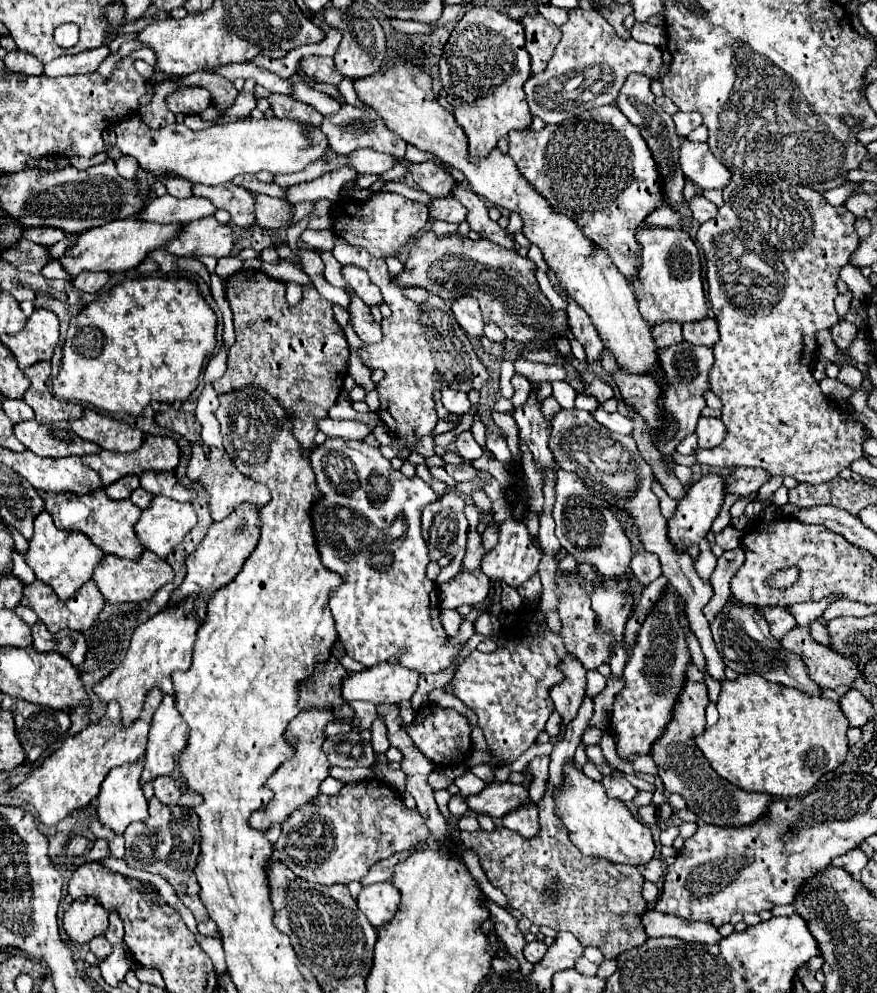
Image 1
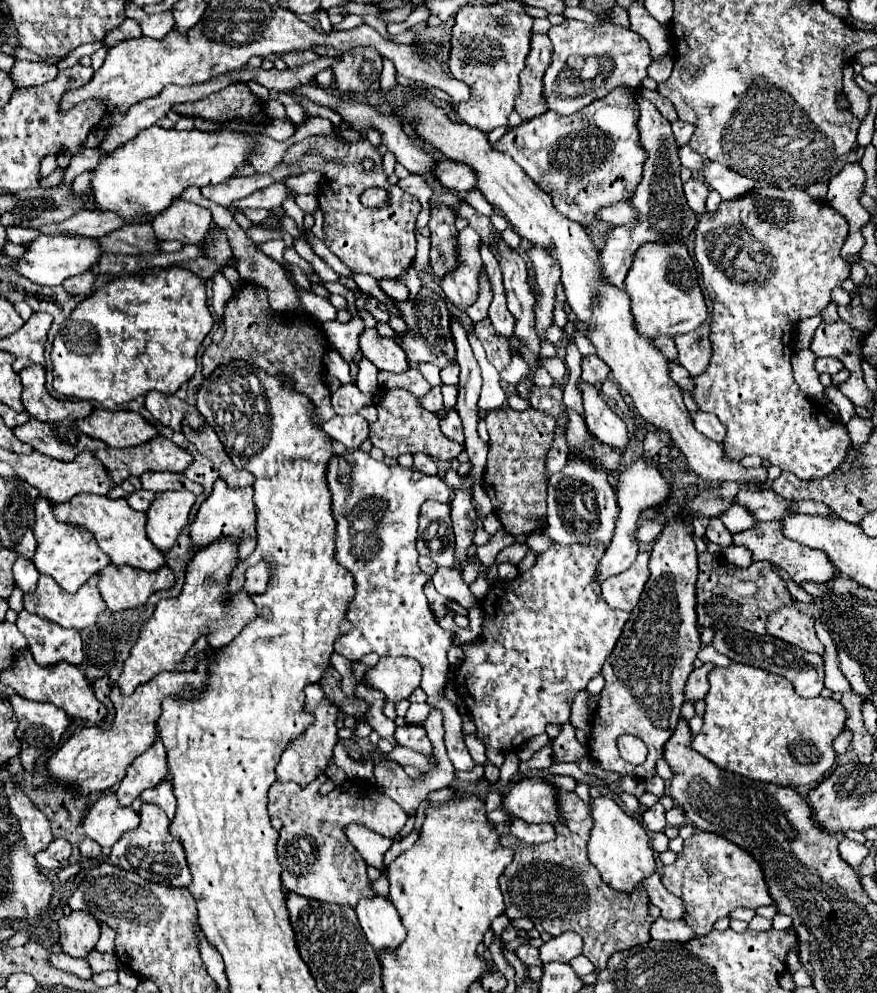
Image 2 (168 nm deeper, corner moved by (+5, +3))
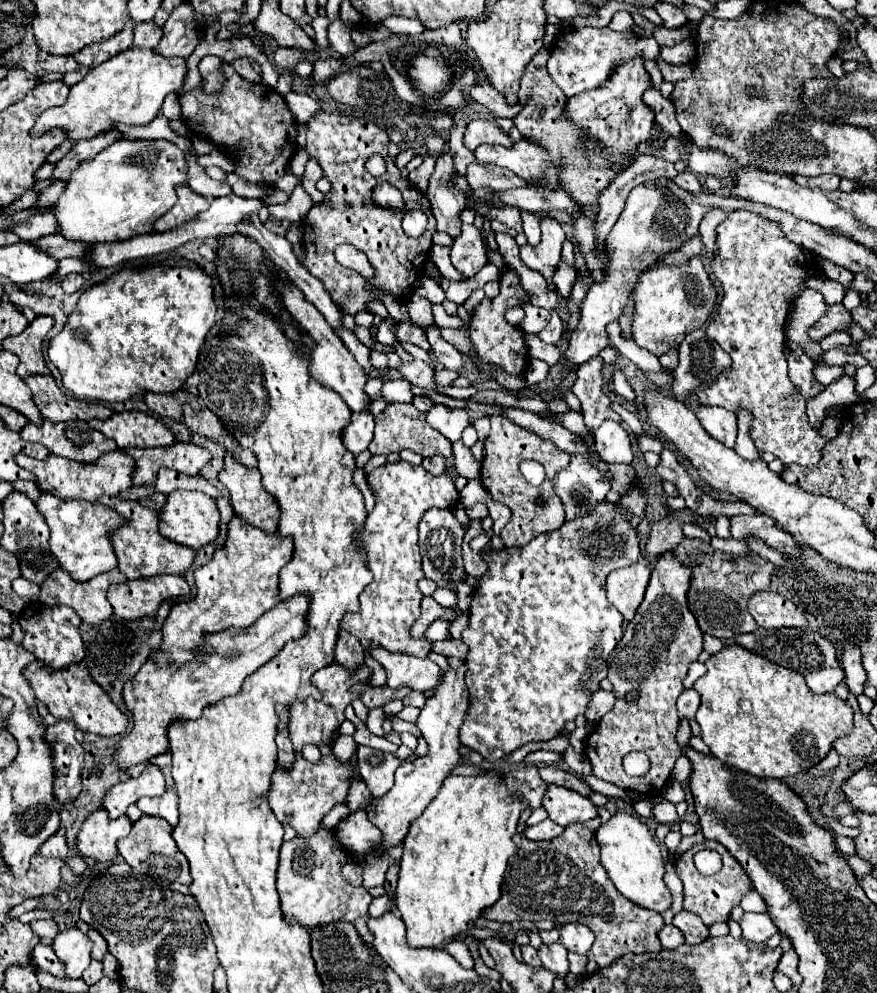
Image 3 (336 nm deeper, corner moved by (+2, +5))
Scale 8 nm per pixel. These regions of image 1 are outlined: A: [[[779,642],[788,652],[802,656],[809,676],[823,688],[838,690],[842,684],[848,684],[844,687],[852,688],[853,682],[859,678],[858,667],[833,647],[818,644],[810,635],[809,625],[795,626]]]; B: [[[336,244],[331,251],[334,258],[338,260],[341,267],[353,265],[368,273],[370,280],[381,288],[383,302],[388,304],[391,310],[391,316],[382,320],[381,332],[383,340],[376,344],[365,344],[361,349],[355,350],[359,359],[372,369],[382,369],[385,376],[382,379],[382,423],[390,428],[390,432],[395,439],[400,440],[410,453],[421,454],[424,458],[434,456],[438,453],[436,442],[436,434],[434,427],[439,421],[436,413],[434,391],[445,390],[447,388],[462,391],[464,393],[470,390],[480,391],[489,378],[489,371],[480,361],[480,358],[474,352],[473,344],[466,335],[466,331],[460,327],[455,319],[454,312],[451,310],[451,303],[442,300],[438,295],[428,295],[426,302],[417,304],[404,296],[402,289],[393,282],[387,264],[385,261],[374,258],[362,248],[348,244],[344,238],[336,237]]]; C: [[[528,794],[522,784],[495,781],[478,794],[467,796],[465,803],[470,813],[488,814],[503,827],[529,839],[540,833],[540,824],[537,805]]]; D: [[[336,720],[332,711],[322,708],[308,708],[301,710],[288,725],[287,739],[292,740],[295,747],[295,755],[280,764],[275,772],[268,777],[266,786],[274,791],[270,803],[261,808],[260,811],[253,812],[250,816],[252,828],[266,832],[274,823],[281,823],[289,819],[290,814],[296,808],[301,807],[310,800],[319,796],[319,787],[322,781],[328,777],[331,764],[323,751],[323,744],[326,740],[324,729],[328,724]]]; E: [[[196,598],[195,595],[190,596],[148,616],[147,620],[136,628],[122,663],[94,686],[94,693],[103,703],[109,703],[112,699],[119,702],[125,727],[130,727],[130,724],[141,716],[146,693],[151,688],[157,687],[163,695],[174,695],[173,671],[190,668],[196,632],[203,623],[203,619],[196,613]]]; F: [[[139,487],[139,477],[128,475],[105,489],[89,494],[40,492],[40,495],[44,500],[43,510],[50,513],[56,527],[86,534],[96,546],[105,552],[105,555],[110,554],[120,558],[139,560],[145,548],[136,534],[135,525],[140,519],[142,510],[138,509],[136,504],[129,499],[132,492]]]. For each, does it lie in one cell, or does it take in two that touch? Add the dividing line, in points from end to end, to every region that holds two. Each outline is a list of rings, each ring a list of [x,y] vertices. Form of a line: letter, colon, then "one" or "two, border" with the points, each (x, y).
A: one
B: one
C: two, border (531, 803), (523, 804), (510, 810), (499, 821)
D: one
E: one
F: two, border (105, 489), (105, 493), (111, 499), (128, 499)

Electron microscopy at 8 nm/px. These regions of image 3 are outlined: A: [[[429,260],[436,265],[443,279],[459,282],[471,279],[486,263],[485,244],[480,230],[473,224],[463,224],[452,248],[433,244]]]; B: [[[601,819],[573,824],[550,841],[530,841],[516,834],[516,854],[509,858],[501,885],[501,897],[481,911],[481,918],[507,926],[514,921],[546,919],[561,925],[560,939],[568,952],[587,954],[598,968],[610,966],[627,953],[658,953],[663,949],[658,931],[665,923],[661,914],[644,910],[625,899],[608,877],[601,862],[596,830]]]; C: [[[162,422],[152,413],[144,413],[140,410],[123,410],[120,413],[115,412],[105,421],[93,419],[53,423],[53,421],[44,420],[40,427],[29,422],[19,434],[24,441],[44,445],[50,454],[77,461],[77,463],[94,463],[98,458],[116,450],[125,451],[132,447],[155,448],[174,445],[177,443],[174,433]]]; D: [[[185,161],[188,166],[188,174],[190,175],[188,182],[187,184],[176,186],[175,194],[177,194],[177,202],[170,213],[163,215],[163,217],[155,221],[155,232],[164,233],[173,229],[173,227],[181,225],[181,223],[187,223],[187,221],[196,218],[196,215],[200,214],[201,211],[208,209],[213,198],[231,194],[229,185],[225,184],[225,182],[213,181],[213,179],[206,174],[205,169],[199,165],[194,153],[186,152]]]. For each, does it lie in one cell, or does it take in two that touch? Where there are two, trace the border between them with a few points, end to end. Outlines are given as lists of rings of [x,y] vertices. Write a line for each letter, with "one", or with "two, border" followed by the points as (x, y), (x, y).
A: two, border (451, 248), (449, 251), (450, 262), (466, 278)
B: two, border (562, 926), (566, 922), (582, 922), (593, 933), (594, 940), (587, 953)
C: two, border (88, 421), (93, 427), (110, 438), (115, 443), (117, 449)
D: two, border (187, 184), (199, 193), (210, 200)

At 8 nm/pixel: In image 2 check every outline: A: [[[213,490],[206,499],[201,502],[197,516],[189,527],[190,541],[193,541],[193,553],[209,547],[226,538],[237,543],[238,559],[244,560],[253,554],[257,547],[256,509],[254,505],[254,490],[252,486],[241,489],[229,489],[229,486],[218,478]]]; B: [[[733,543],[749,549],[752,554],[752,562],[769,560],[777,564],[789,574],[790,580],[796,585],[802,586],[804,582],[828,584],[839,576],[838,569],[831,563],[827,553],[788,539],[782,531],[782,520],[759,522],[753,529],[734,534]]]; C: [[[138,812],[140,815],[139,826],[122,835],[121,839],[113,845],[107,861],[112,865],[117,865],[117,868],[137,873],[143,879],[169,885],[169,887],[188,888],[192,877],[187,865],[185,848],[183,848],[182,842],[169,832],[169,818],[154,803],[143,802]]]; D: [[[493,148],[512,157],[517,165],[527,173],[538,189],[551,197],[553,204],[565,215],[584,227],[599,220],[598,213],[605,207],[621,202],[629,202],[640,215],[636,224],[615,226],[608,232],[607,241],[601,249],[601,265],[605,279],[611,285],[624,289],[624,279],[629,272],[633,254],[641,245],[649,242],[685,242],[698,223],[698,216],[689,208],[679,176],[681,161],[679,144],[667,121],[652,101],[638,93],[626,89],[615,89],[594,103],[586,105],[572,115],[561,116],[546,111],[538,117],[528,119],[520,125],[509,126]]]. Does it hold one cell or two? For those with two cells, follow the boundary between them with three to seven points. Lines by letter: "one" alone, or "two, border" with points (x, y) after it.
A: one
B: one
C: one
D: two, border (634, 93), (633, 99), (639, 111), (636, 127), (645, 159), (640, 181), (629, 201)

